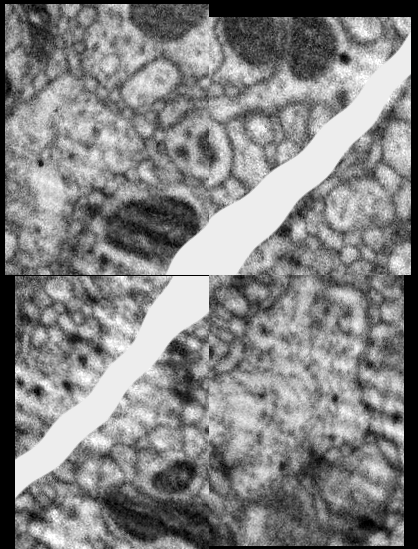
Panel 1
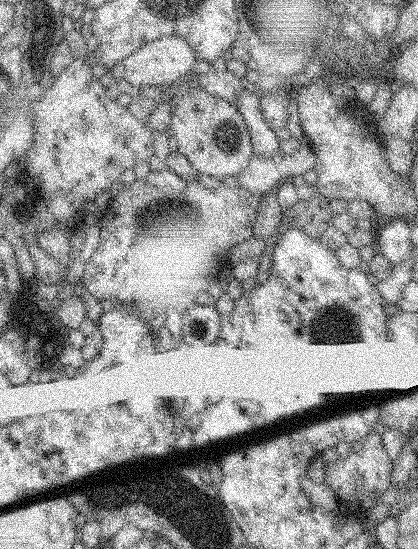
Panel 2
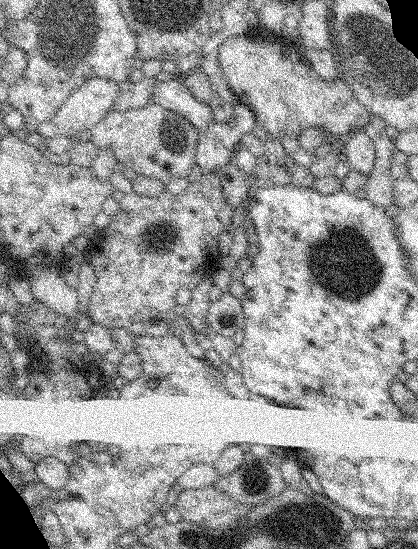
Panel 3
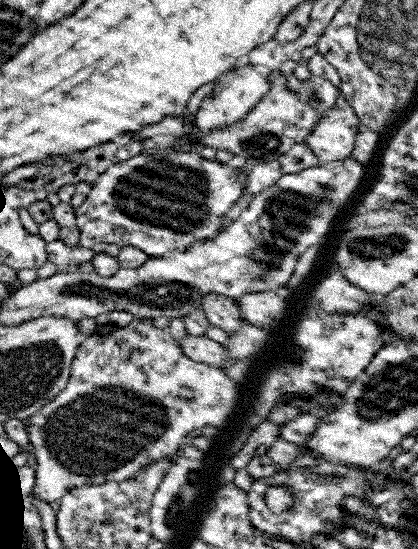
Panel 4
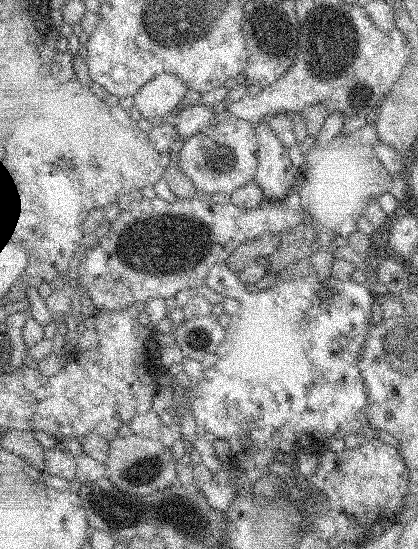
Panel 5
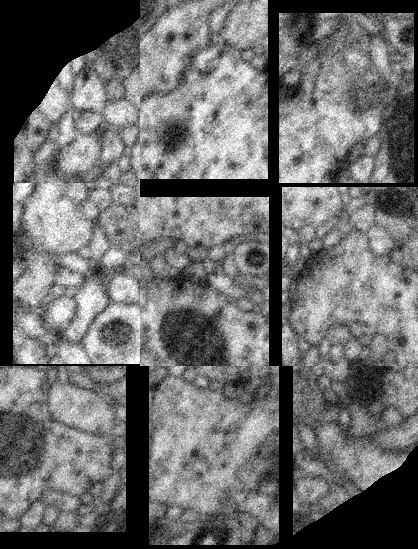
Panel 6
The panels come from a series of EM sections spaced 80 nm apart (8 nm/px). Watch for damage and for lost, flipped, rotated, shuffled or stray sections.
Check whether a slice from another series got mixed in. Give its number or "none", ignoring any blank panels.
4

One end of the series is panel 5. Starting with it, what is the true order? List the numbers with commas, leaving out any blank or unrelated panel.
5, 1, 6, 2, 3

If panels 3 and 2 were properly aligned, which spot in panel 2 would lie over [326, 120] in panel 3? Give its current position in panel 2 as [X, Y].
[376, 199]

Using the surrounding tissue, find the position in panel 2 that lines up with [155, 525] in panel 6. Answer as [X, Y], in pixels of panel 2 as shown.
[46, 52]

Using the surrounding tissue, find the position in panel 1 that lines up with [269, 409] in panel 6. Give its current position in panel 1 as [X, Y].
[56, 216]

